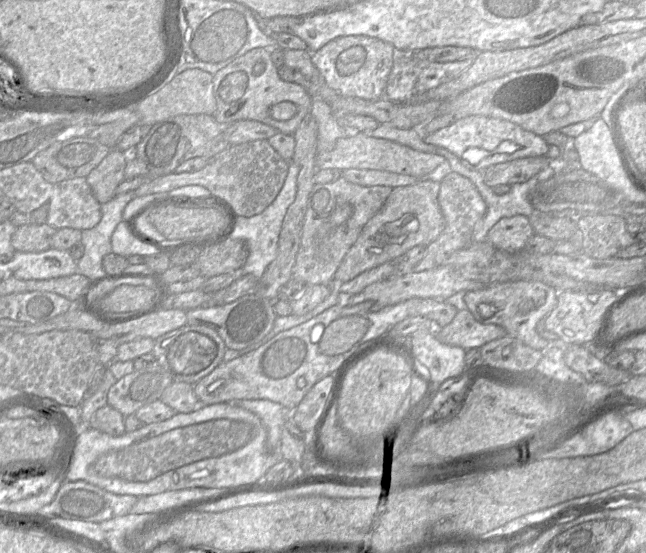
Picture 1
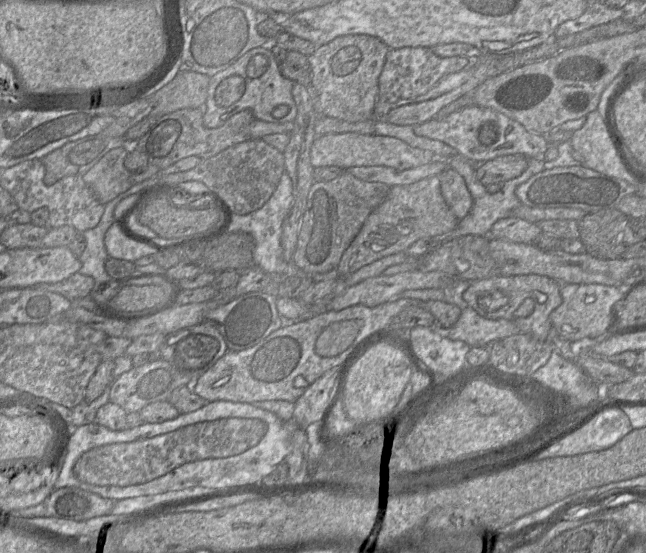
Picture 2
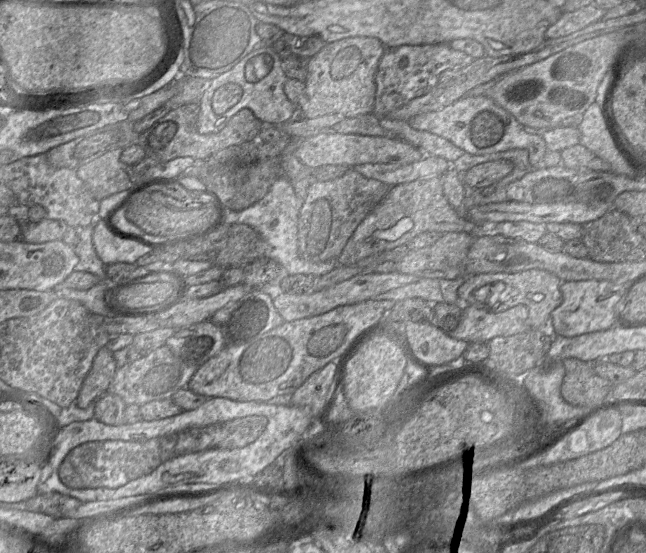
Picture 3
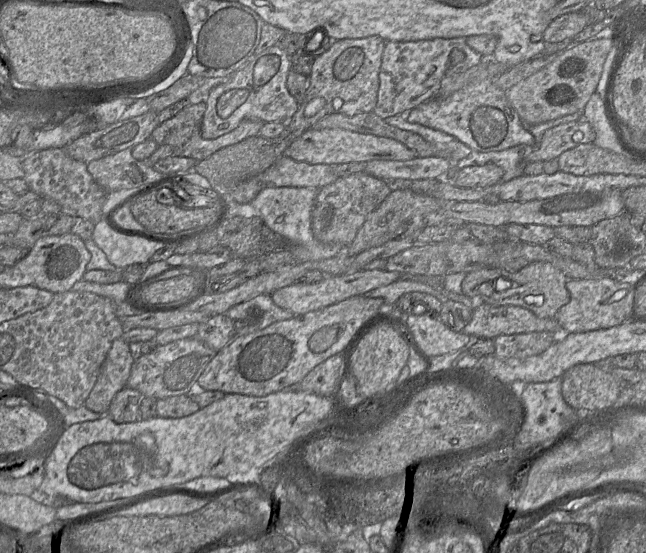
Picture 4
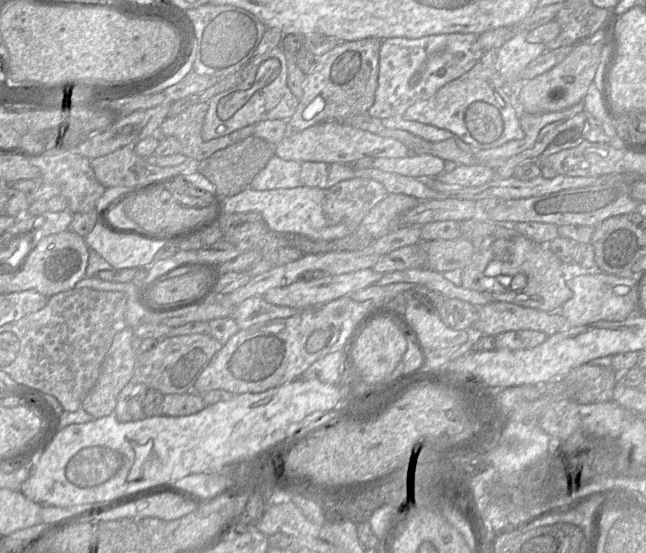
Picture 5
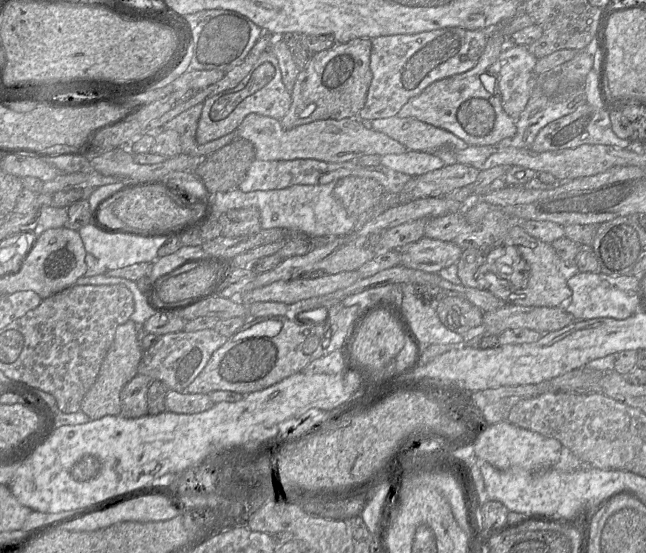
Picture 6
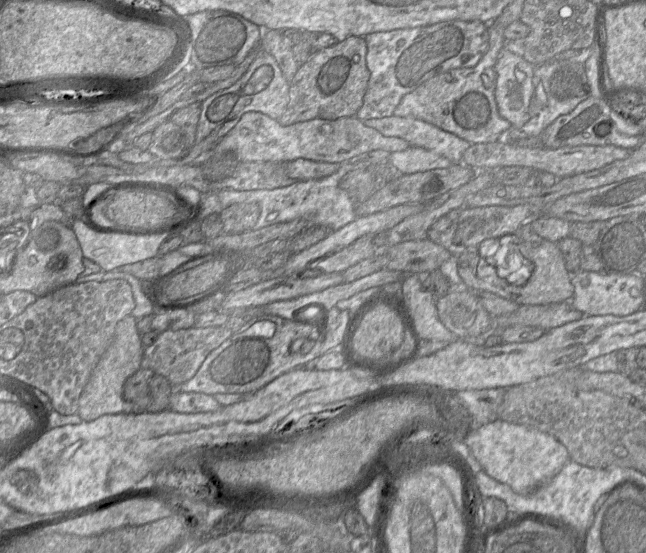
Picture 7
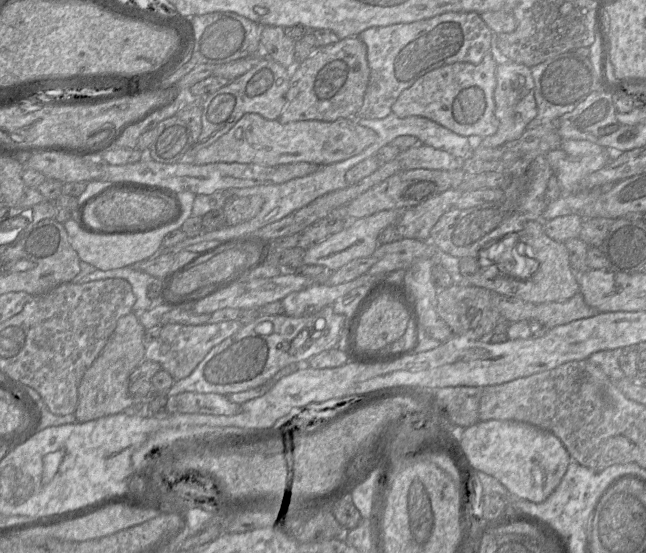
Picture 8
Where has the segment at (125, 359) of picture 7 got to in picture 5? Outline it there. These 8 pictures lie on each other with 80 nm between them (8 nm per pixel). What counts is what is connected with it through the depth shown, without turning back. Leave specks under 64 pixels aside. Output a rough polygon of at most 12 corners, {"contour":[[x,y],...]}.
{"contour":[[130,327],[114,336],[81,408],[95,419],[114,413],[137,357]]}

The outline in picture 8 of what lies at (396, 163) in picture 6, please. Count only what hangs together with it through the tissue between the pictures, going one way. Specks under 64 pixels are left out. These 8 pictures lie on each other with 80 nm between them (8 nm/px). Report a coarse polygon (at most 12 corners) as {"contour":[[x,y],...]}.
{"contour":[[419,144],[401,150],[401,169],[453,171],[461,160]]}

